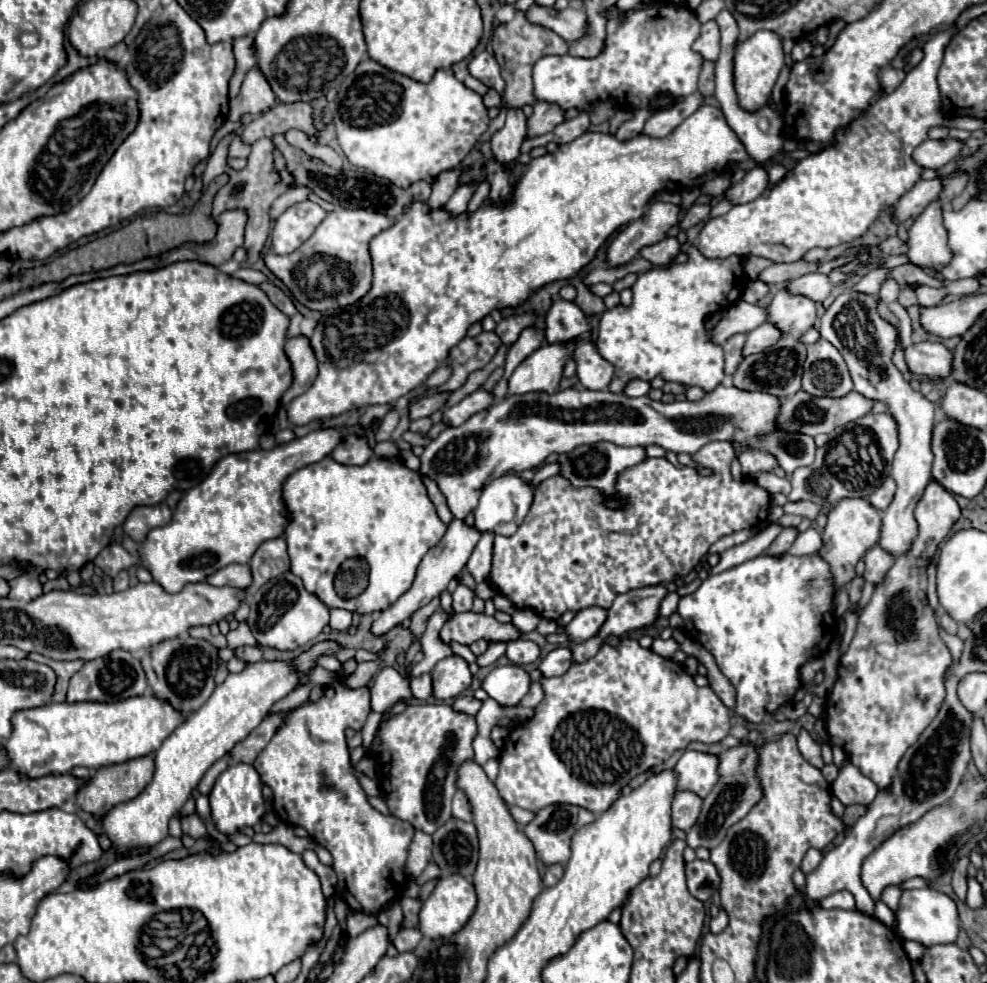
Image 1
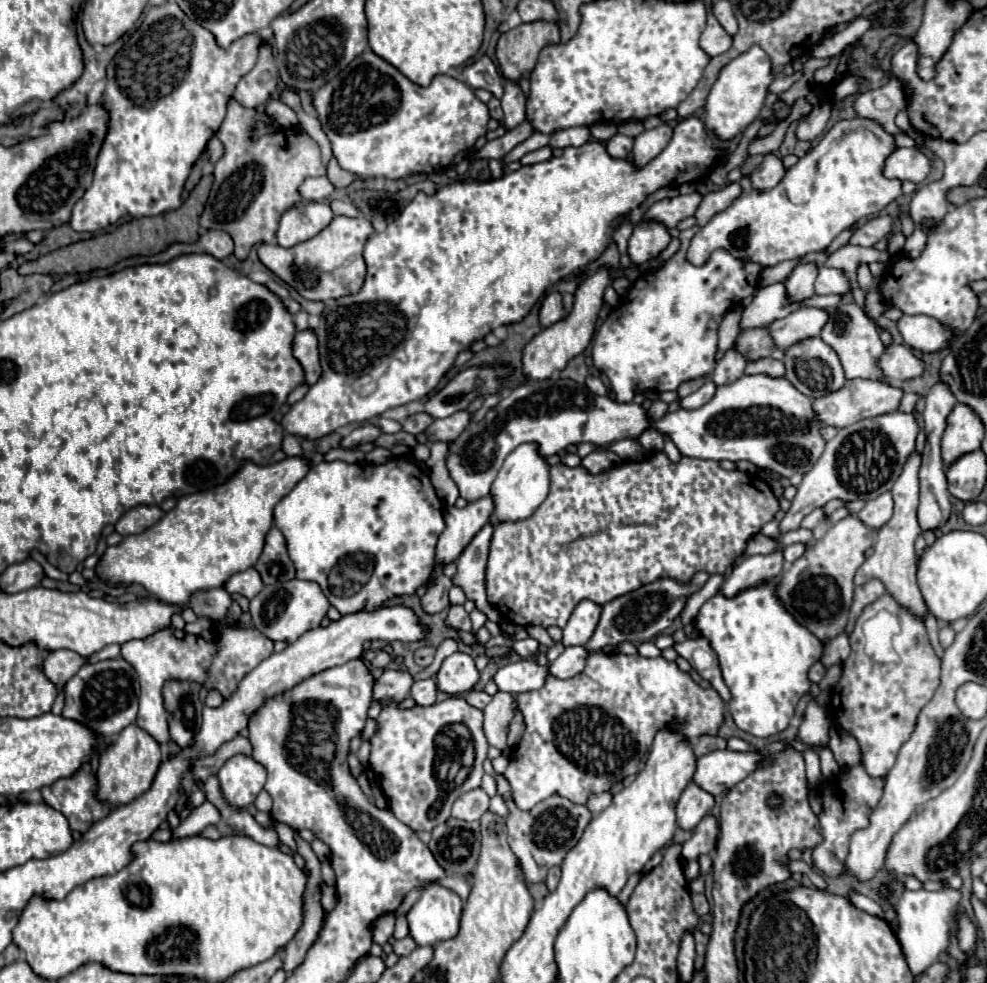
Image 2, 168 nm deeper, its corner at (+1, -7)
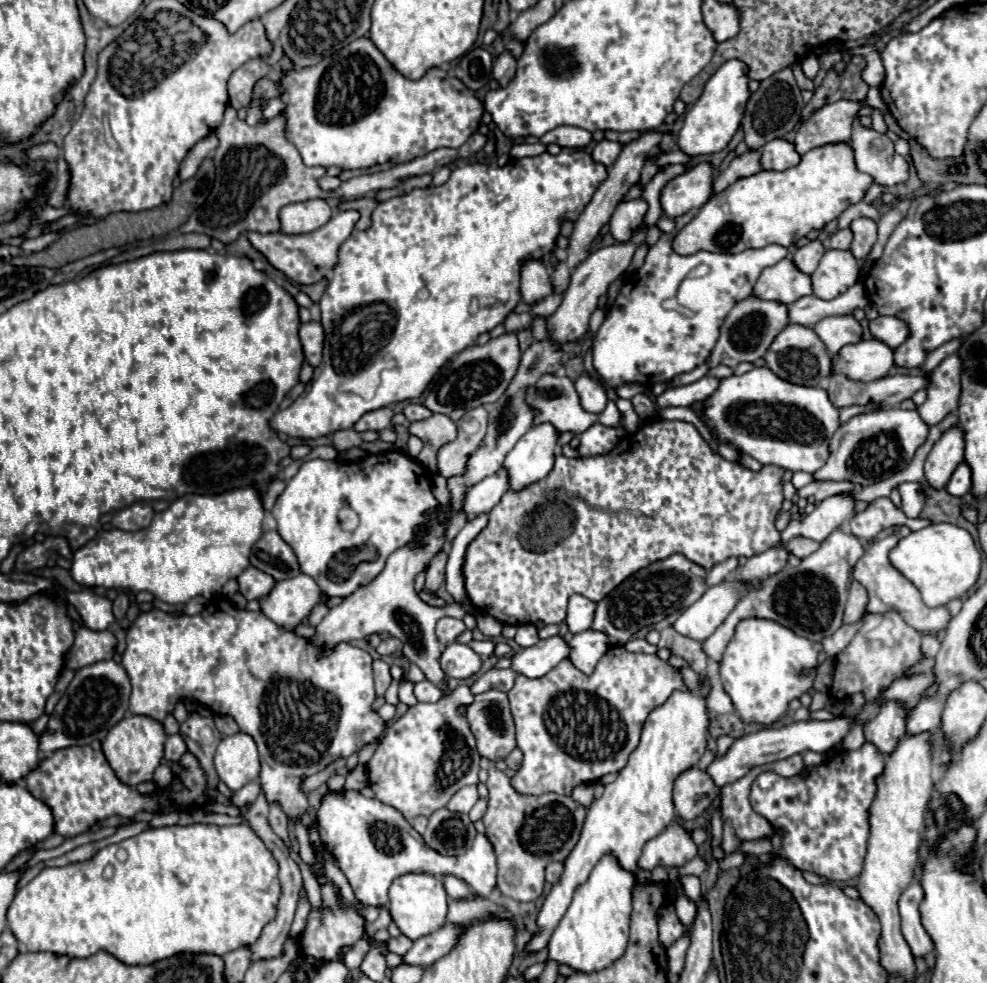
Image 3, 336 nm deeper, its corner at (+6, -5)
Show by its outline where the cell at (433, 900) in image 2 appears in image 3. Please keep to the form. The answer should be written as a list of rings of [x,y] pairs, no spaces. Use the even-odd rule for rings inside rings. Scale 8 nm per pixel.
[[[406,873],[396,877],[396,881],[392,881],[388,889],[388,897],[388,911],[392,915],[392,921],[398,925],[402,935],[410,939],[428,935],[446,923],[448,895],[444,893],[442,881],[438,877],[432,877],[430,873]]]

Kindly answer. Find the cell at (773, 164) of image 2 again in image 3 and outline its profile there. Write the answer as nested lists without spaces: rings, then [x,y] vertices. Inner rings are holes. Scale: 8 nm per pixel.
[[[786,139],[768,141],[768,145],[762,147],[762,169],[776,169],[784,171],[800,163],[800,155],[794,149],[794,143]]]

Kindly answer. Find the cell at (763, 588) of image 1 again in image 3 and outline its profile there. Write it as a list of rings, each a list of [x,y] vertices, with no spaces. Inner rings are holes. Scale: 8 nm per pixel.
[[[744,619],[736,627],[736,635],[728,643],[722,667],[720,681],[724,691],[730,695],[736,713],[744,721],[756,721],[762,725],[774,723],[780,715],[786,713],[792,699],[802,697],[816,679],[818,653],[822,645],[808,641],[790,629],[768,619]],[[808,667],[808,675],[800,675]]]

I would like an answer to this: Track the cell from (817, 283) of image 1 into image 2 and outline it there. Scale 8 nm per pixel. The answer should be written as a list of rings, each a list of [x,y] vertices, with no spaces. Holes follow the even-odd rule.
[[[821,267],[815,281],[815,295],[831,295],[831,293],[849,293],[849,281],[839,269]]]

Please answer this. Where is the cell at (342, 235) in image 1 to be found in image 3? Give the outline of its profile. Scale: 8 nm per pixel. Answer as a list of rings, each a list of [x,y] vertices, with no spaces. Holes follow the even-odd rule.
[[[340,211],[324,227],[320,227],[312,233],[284,235],[282,231],[278,231],[278,233],[262,235],[262,233],[252,231],[252,233],[246,233],[246,237],[252,243],[252,247],[256,247],[286,277],[290,277],[290,279],[294,279],[296,283],[302,283],[302,285],[312,285],[312,283],[328,277],[330,271],[336,267],[338,249],[350,237],[358,217],[360,217],[358,211]]]

